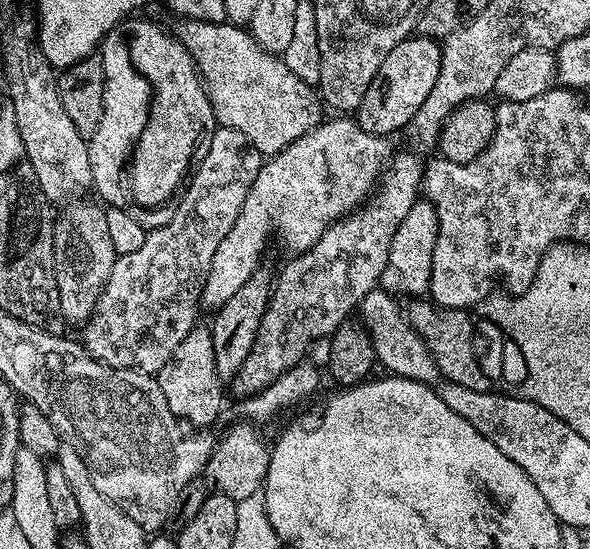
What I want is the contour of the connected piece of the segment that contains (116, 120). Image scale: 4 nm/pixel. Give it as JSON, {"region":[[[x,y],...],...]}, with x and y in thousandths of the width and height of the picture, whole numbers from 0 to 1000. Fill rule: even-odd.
{"region":[[[190,64],[176,71],[171,84],[175,128],[178,129],[178,158],[175,160],[175,193],[171,195],[171,224],[164,224],[164,239],[158,239],[147,260],[151,275],[151,304],[154,306],[154,344],[176,375],[192,381],[212,381],[219,373],[219,344],[212,335],[212,310],[236,259],[236,248],[256,197],[256,155],[225,122],[225,107],[219,100],[219,86],[210,69]]]}

